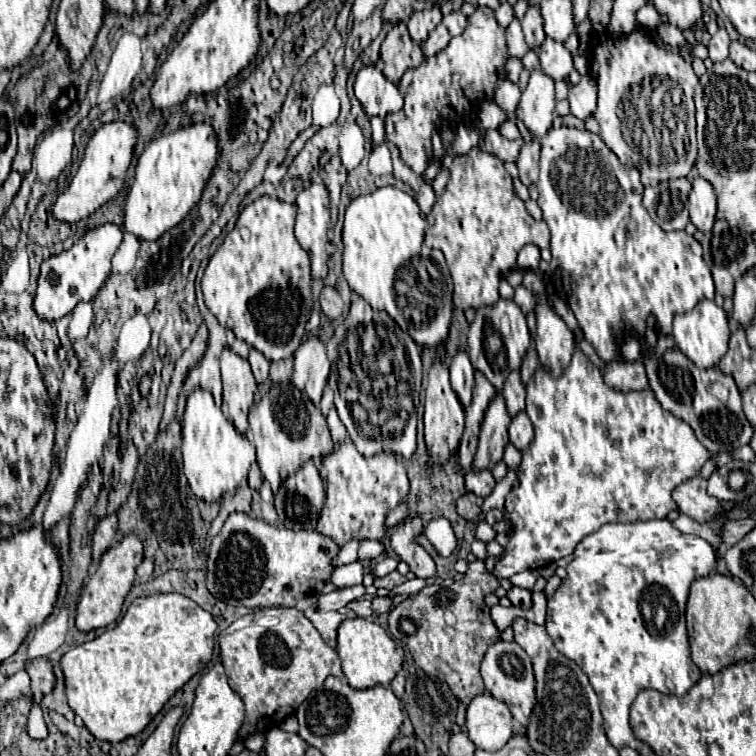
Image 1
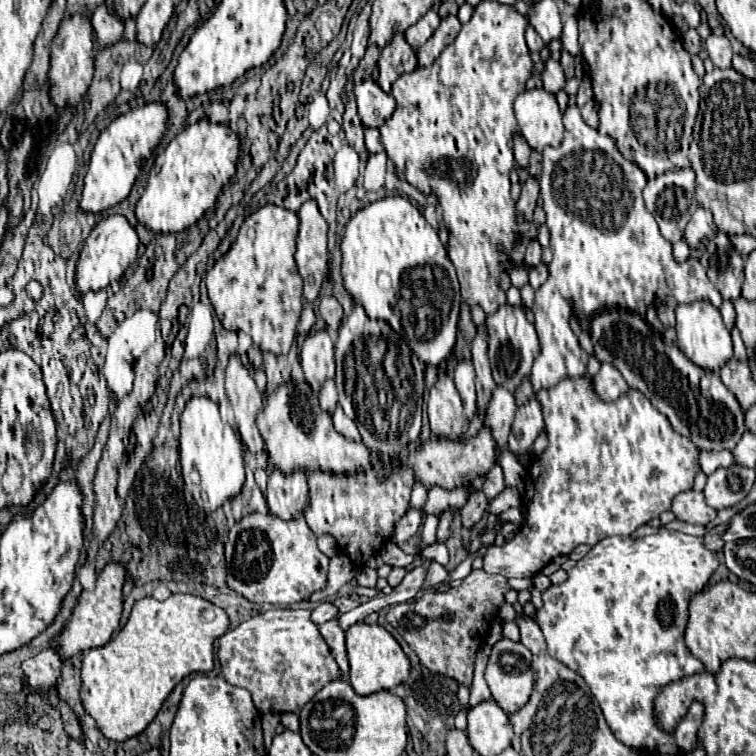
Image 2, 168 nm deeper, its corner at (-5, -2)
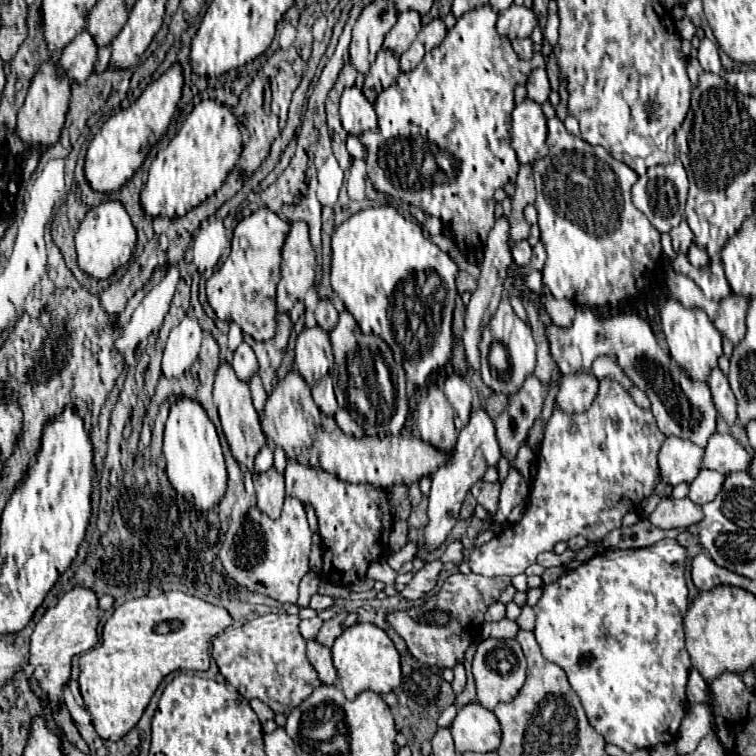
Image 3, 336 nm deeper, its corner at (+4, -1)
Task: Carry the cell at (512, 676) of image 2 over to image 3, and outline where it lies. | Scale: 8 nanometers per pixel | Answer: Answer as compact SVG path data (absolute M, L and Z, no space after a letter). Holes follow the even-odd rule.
M483 639L473 657L473 677L477 687L477 701L493 711L493 707L501 701L511 701L525 683L525 655L515 639Z

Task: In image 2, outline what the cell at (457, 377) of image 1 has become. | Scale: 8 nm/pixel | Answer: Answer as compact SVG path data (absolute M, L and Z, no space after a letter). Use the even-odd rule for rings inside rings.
M458 362L456 374L454 374L454 384L456 390L460 392L460 398L464 402L464 414L468 420L474 418L476 414L476 392L474 392L474 366L472 362Z

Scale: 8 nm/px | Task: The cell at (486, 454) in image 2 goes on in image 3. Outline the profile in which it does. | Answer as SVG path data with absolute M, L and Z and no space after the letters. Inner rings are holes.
M289 371L267 397L261 427L267 439L285 451L287 459L301 459L301 463L311 465L315 463L315 467L321 467L345 481L371 483L381 489L391 489L395 483L417 483L423 475L433 475L437 467L449 459L449 455L429 447L417 435L385 435L383 439L353 439L353 435L345 435L333 417L321 413L311 397L309 385L297 371Z

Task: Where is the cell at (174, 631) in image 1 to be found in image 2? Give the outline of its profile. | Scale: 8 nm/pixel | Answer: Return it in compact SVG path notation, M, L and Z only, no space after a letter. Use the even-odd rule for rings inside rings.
M172 594L172 596L170 596L168 600L164 600L164 602L158 602L158 600L154 600L154 598L142 598L140 602L134 604L132 614L130 614L126 626L124 626L108 644L104 644L104 646L100 646L100 648L86 650L86 652L82 654L82 690L80 690L80 694L82 694L84 710L96 720L98 730L100 730L108 740L124 742L124 740L128 740L128 738L132 738L132 736L138 736L138 734L154 720L154 716L156 716L158 710L162 708L164 700L166 700L168 694L174 690L174 686L176 686L178 682L182 682L182 678L186 678L186 676L192 674L192 672L210 672L210 670L214 668L214 652L212 652L214 640L216 640L218 636L222 636L226 630L228 630L228 616L226 616L226 612L224 612L222 608L210 604L208 600L200 598L200 596L192 596L192 594Z

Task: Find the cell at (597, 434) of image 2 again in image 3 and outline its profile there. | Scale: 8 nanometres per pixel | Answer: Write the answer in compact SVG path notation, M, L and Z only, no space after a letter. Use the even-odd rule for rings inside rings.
M601 379L599 393L589 411L571 415L555 409L553 417L545 427L545 437L541 441L543 453L541 449L537 453L537 475L533 477L531 483L527 513L519 523L509 525L507 529L497 533L491 541L479 545L471 553L469 557L471 571L485 577L519 575L529 565L535 563L539 553L553 551L555 543L569 541L575 535L583 535L593 543L605 537L611 529L621 527L623 515L629 513L633 507L637 507L645 497L653 493L667 497L671 493L671 487L663 485L657 479L657 451L661 449L663 441L665 435L661 435L653 419L653 413L635 405L631 395L617 381L611 379Z

